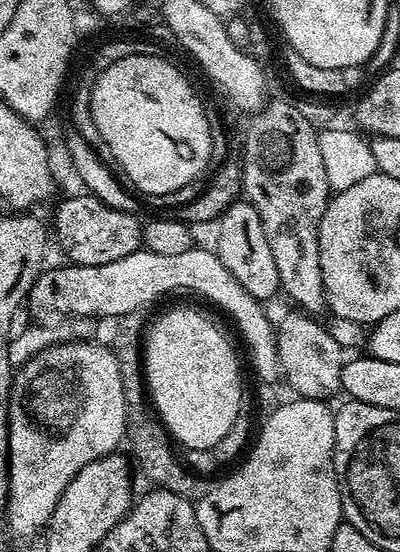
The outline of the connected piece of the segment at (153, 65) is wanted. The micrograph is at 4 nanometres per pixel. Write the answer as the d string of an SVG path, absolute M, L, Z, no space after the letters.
M157 53L122 57L122 61L114 61L114 65L99 72L95 76L96 84L91 84L90 87L90 109L94 125L98 125L102 141L110 145L114 157L118 157L118 165L126 169L132 187L141 196L172 195L175 191L190 186L204 170L209 170L212 163L209 112L204 112L204 103L200 100L199 93L192 88L191 81L170 60L163 59L162 55Z

